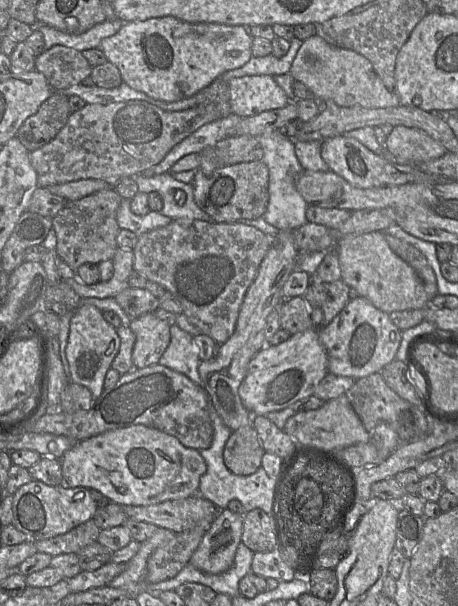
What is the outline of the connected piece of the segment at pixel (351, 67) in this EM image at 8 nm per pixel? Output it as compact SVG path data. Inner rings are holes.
M317 35L303 41L289 74L295 81L305 84L318 101L334 102L341 107L387 108L400 105L395 91L385 87L367 58L353 50L335 47Z

